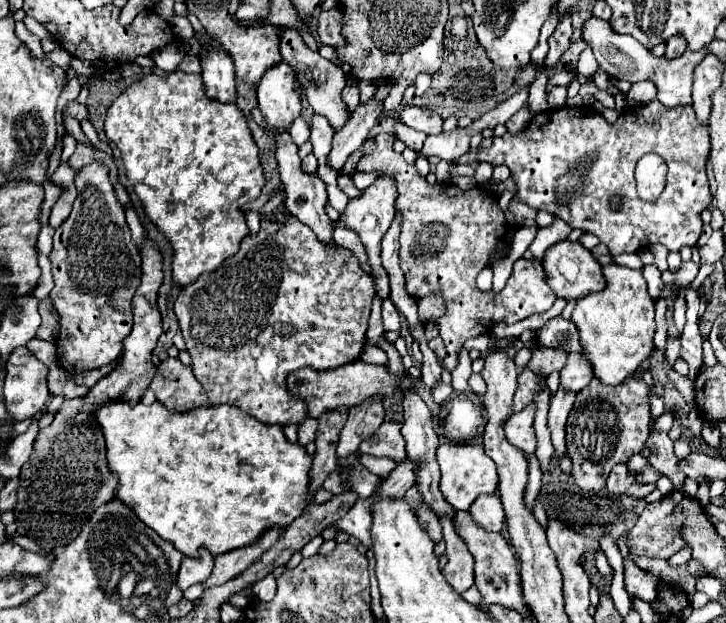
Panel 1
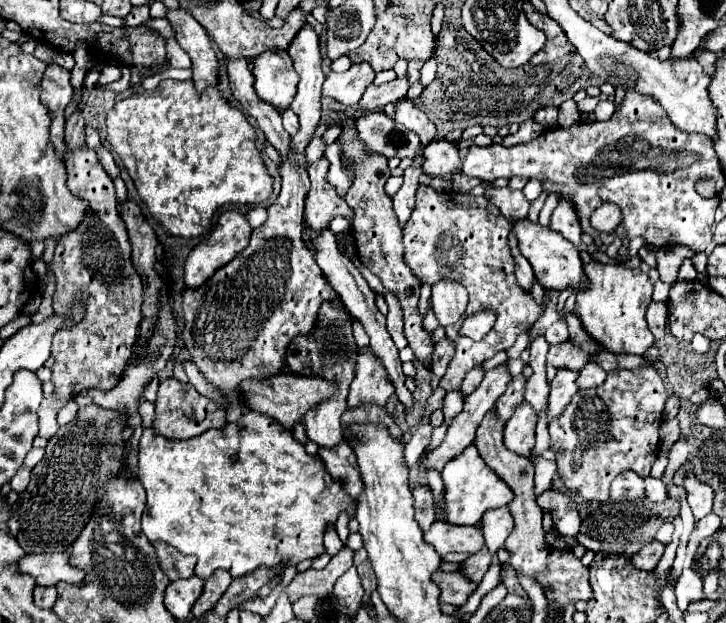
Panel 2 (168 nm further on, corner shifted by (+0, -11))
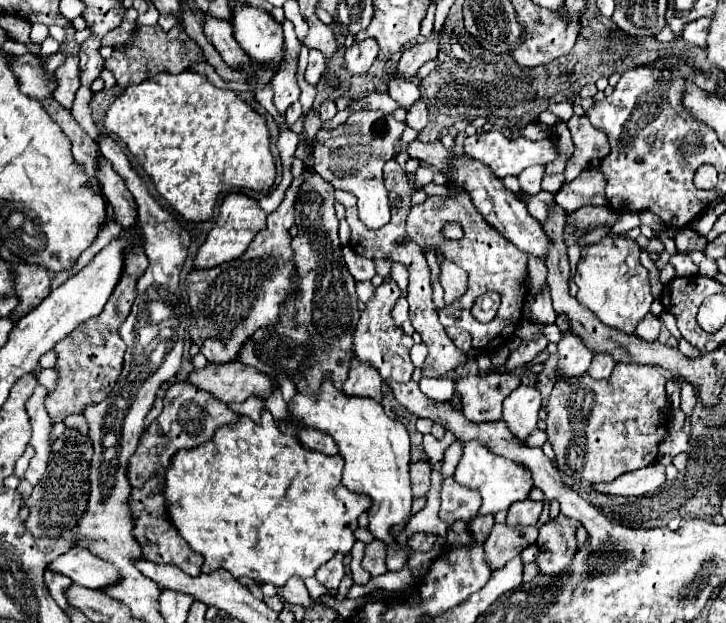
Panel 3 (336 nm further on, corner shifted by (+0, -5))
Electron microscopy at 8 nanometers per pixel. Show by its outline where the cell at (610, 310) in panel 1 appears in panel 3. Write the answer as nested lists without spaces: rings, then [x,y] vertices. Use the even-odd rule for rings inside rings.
[[[623,232],[617,236],[605,236],[603,240],[583,248],[581,260],[573,274],[579,304],[589,308],[603,324],[627,334],[635,332],[637,322],[649,312],[653,304],[649,274],[639,262],[639,252],[639,244],[629,240]]]

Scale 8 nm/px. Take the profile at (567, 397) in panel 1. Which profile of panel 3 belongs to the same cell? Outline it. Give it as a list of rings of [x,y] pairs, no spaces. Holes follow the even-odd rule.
[[[565,332],[561,342],[557,344],[557,354],[559,354],[559,368],[557,368],[557,376],[565,374],[565,376],[575,376],[575,374],[583,374],[585,370],[589,370],[589,364],[595,356],[593,350],[589,350],[583,340],[579,336],[575,336],[573,332]]]

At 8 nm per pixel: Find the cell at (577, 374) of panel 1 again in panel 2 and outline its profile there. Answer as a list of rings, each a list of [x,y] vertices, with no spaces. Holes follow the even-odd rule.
[[[587,364],[579,376],[577,376],[577,386],[583,390],[583,388],[595,388],[599,384],[603,384],[607,372],[603,368],[599,368],[597,364]]]

